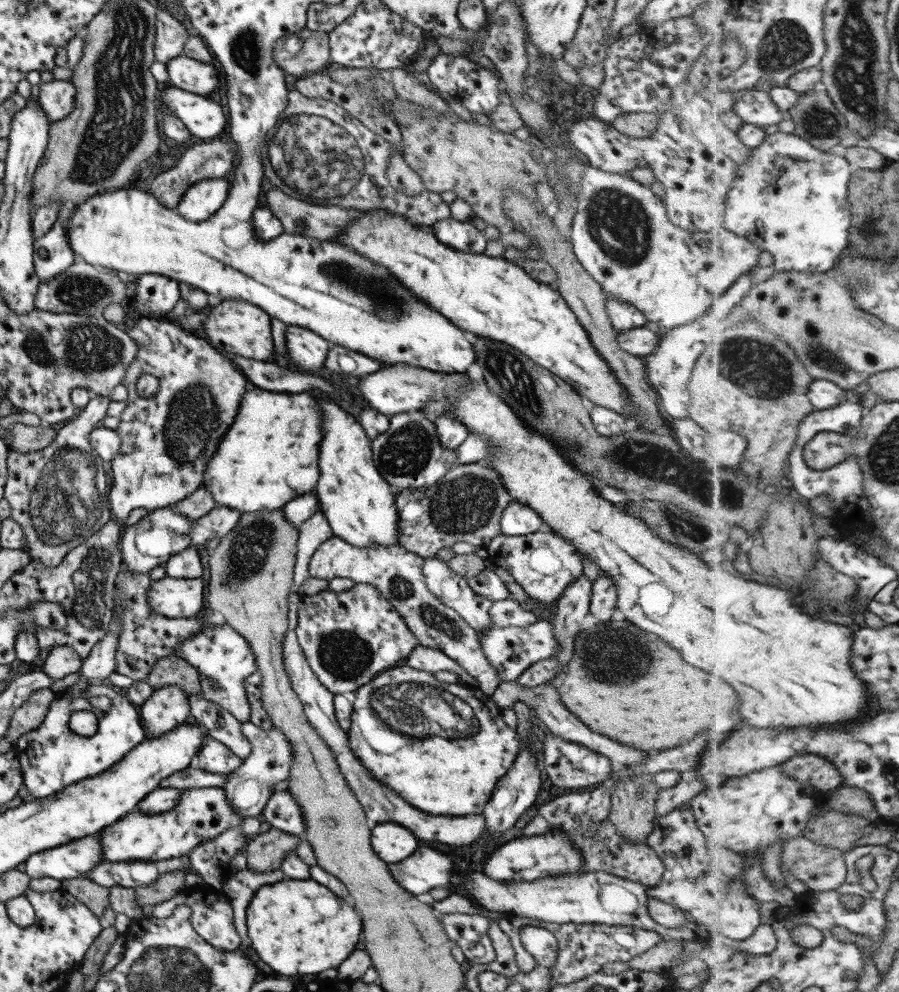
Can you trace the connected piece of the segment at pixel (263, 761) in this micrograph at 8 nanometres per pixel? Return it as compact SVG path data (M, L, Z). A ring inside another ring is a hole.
M241 723L241 734L249 742L250 754L235 771L229 772L222 786L224 798L231 810L237 812L239 818L257 817L267 799L274 791L286 791L289 765L292 762L292 751L281 732L273 728L261 731L250 723Z

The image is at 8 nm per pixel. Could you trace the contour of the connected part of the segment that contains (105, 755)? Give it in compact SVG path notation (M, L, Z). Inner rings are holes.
M89 685L83 689L81 695L75 697L69 693L55 692L44 713L43 721L34 730L23 734L11 749L19 763L25 797L36 800L51 796L77 780L105 772L118 760L123 759L131 748L147 738L136 710L137 707L132 705L121 691L108 685ZM99 695L107 696L111 700L110 710L106 713L95 710L87 699ZM78 711L95 714L97 725L92 736L79 736L69 730L67 720L71 713Z

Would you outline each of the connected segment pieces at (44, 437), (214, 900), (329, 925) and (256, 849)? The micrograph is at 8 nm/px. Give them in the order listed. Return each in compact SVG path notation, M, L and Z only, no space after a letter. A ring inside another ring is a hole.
M13 423L7 428L7 436L11 436L7 446L19 453L32 453L49 446L55 435L55 430L44 423L38 426Z
M200 884L197 887L189 887L181 890L175 896L152 905L151 917L165 918L169 917L177 906L189 906L191 910L191 916L189 916L189 923L193 927L193 930L204 940L207 944L210 944L215 950L223 950L223 952L229 952L229 950L235 950L241 944L241 938L239 934L235 932L235 926L233 926L233 910L229 900L225 898L225 894L222 894L221 890L215 890L209 885Z
M283 878L260 886L247 903L245 920L249 944L259 960L285 976L335 968L355 948L361 932L353 908L310 878Z
M273 827L249 837L242 853L246 859L245 868L271 873L281 865L287 853L297 849L301 840L301 836L287 834Z

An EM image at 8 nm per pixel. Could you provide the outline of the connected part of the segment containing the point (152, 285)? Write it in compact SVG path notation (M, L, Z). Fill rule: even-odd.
M143 274L137 278L137 287L132 298L135 313L145 318L165 320L180 298L178 283L165 276Z

